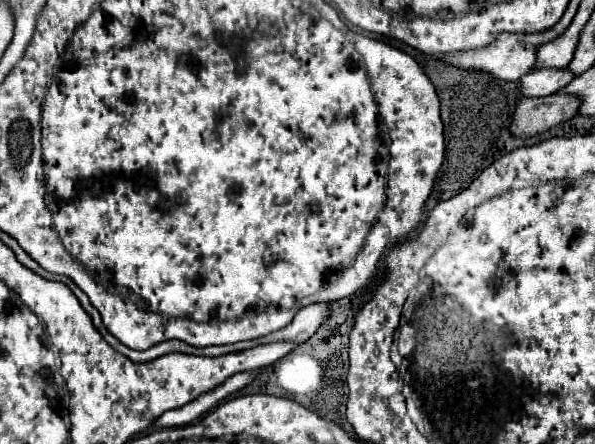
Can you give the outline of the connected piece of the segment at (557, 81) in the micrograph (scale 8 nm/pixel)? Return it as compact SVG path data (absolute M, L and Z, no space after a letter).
M537 69L521 77L521 95L523 97L545 97L563 89L573 75L567 69Z

